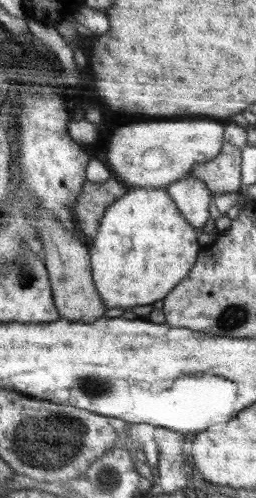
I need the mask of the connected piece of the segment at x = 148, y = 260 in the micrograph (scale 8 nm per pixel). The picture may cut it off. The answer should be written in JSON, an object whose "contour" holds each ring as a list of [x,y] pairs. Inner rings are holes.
{"contour":[[[128,188],[124,196],[109,208],[100,221],[98,233],[87,243],[98,293],[109,309],[119,307],[129,310],[139,305],[152,306],[158,300],[163,300],[188,277],[200,254],[198,228],[181,214],[174,198],[165,188],[133,188]]]}

